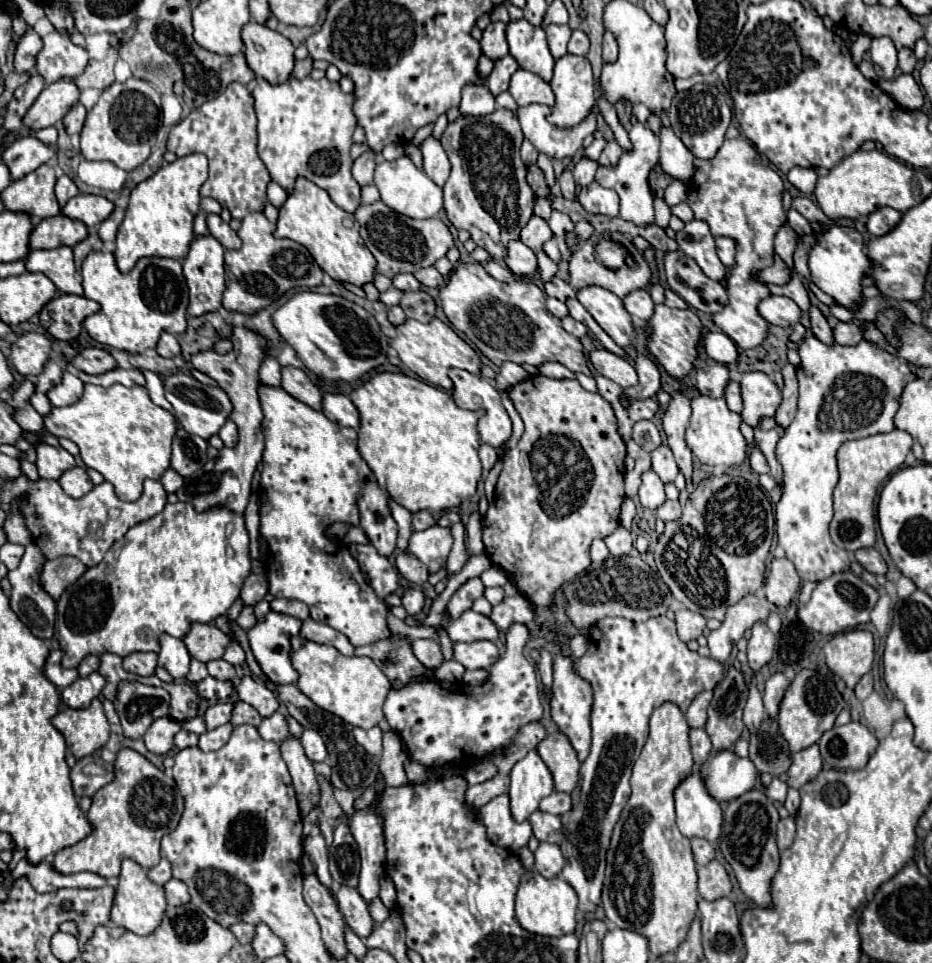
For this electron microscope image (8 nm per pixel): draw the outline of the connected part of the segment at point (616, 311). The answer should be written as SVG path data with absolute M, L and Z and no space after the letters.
M591 285L577 291L579 303L591 313L599 327L621 347L629 347L635 337L631 315L623 307L623 301L611 291Z

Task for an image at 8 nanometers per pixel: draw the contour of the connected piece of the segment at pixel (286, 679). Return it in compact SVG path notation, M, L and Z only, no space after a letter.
M269 611L263 621L257 621L249 631L247 631L247 639L249 639L249 645L251 645L251 651L259 663L259 667L263 669L263 673L273 681L273 683L295 683L297 681L297 671L293 669L291 665L291 637L298 635L302 627L302 621L289 617L289 615L283 615L283 613L275 613L275 611Z

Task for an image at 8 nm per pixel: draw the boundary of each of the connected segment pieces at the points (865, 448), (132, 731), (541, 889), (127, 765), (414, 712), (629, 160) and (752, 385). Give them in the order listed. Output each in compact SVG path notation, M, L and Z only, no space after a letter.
M893 429L891 433L871 435L865 439L847 441L839 449L839 483L833 491L835 515L831 521L831 539L837 547L847 551L857 551L863 547L875 545L875 495L881 483L905 463L907 453L911 451L913 439L907 431Z
M123 681L115 699L115 711L121 719L123 735L139 739L155 719L167 717L169 693L163 687Z
M529 871L523 875L523 881L517 891L515 899L515 913L519 925L529 931L543 937L563 937L567 933L575 931L575 913L577 913L577 897L571 885L559 877L545 879L537 871Z
M121 749L117 759L115 759L115 781L101 787L93 795L93 805L87 813L95 831L89 837L85 837L79 845L71 845L71 847L59 851L55 855L55 869L65 873L65 875L67 873L79 873L79 871L91 871L91 873L97 873L97 875L109 879L109 877L119 875L121 861L125 857L137 861L145 869L151 869L161 859L161 855L159 855L161 839L165 835L169 835L171 831L175 831L175 827L179 825L179 819L181 819L181 813L183 813L183 797L177 791L175 781L171 777L167 777L151 761L147 761L141 753L137 753L133 749Z
M511 625L507 651L491 667L491 675L483 685L451 685L429 679L411 683L407 689L391 689L385 701L385 717L389 727L405 741L413 761L425 767L443 767L469 757L483 759L495 751L507 751L521 727L543 719L537 673L523 655L527 639L529 631L525 625Z
M633 123L629 129L629 139L633 149L625 151L617 165L604 167L599 165L595 174L595 180L603 187L613 189L620 199L619 216L634 223L637 226L647 226L654 223L654 196L649 187L649 173L659 161L659 137L645 125L645 123Z
M753 371L743 373L741 379L741 397L743 397L743 421L751 427L759 425L761 417L773 417L781 405L781 391L771 381L767 373Z

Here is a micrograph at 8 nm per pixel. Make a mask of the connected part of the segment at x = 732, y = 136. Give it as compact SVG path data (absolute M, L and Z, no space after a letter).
M729 127L725 133L725 143L713 159L695 159L695 175L687 187L687 205L693 209L695 219L705 221L713 237L731 237L737 241L737 261L725 283L729 303L723 311L713 315L713 321L727 337L735 341L737 347L753 349L761 345L767 335L767 321L759 315L757 305L771 293L767 285L757 279L757 271L773 263L773 239L787 223L781 203L783 181L777 171L763 163L763 157L755 151L755 147L735 127Z

